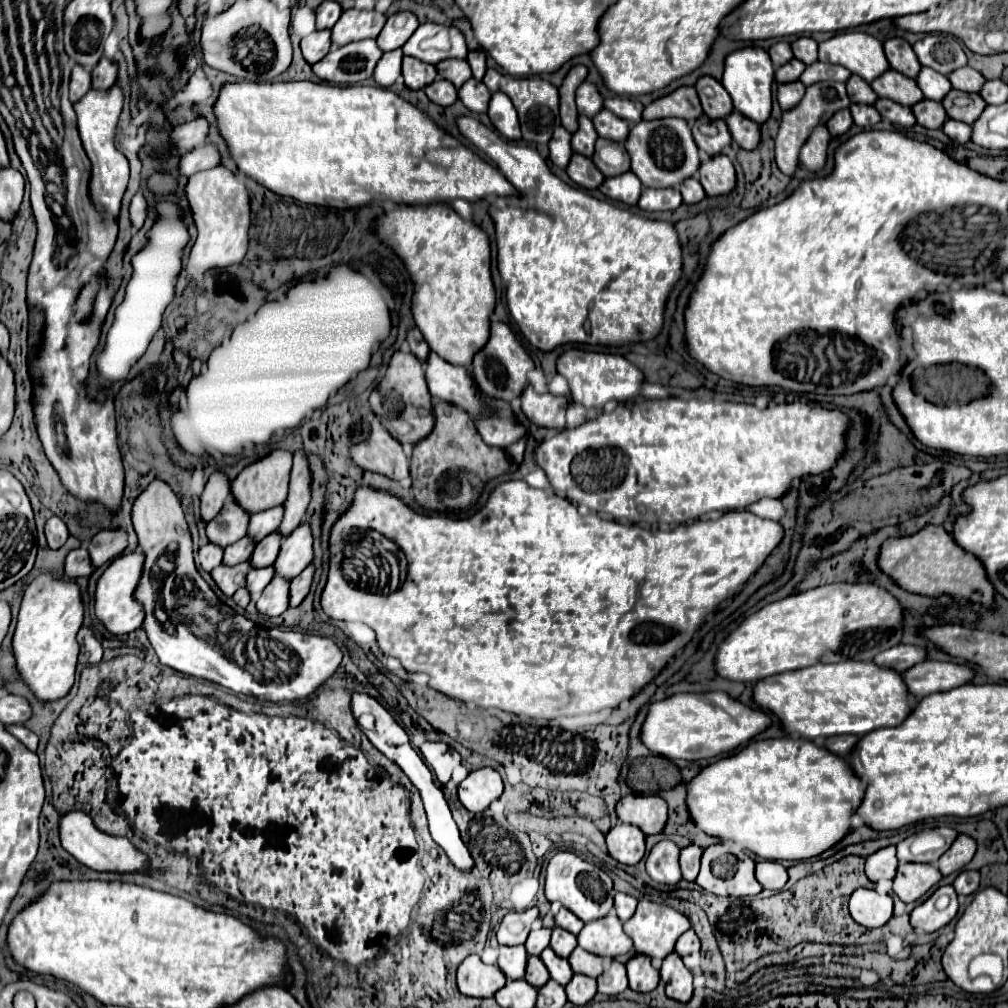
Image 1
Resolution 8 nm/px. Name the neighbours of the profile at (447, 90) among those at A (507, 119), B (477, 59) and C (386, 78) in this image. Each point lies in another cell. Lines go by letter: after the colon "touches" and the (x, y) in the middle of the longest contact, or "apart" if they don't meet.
A: apart
B: apart
C: apart

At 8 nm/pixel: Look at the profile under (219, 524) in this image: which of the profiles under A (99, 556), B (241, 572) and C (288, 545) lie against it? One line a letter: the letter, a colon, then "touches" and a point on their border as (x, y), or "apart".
A: apart
B: apart
C: apart

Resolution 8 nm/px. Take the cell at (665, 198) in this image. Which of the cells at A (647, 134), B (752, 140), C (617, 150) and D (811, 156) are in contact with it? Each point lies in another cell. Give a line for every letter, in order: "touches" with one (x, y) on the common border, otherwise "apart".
A: touches (661, 187)
B: apart
C: apart
D: apart

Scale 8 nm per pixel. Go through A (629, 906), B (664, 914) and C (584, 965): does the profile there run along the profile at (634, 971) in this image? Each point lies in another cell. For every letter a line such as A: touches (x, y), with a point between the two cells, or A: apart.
A: apart
B: touches (644, 954)
C: apart

